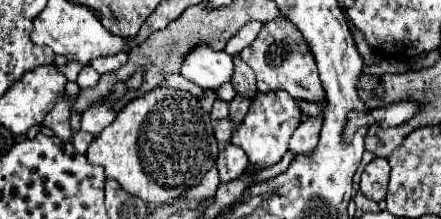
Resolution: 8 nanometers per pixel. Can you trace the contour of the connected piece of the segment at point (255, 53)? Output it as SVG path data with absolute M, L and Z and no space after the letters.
M272 20L266 22L258 34L258 38L240 52L242 60L254 70L258 92L272 92L272 90L286 90L296 100L316 102L322 104L326 92L322 88L314 54L302 40L302 34L294 24L288 20Z

